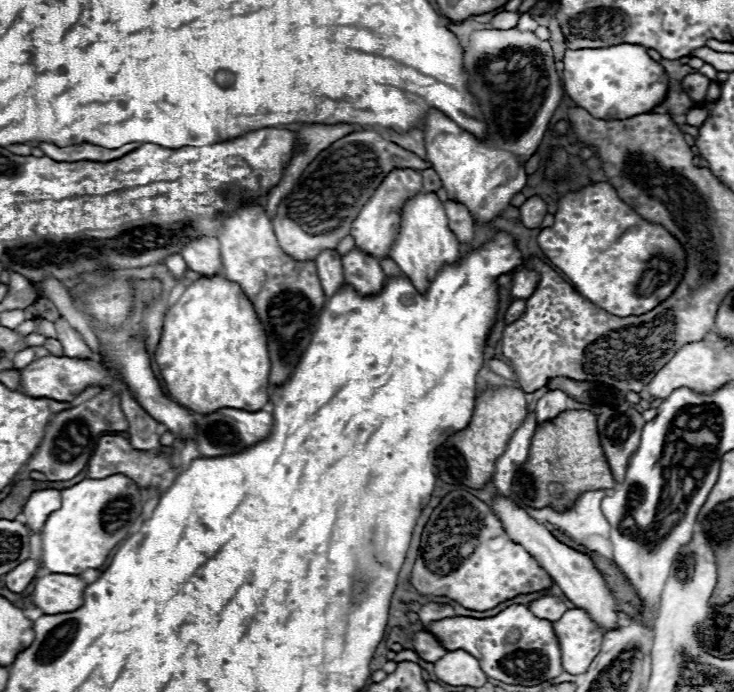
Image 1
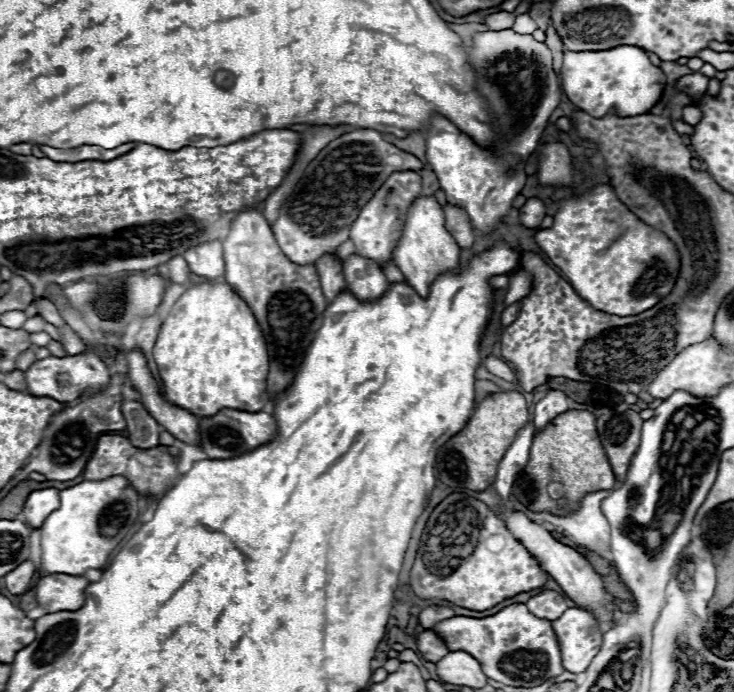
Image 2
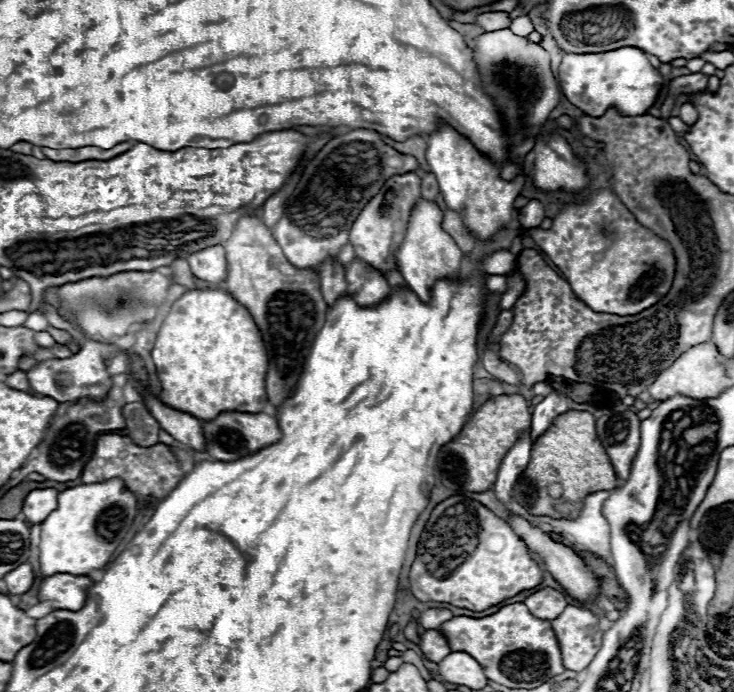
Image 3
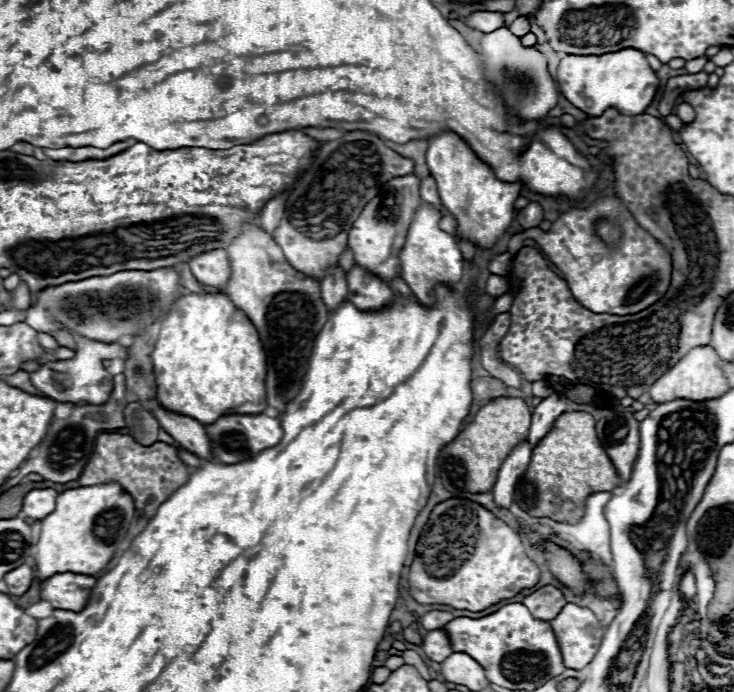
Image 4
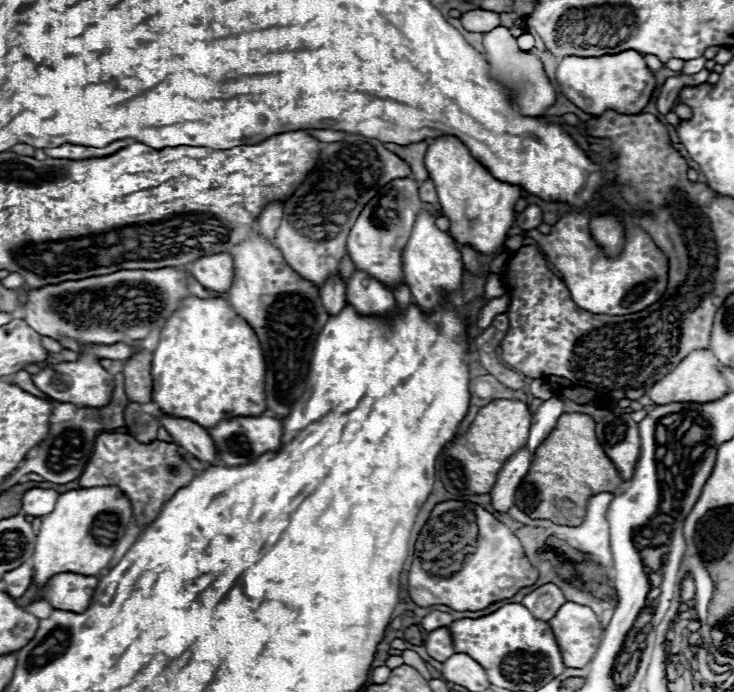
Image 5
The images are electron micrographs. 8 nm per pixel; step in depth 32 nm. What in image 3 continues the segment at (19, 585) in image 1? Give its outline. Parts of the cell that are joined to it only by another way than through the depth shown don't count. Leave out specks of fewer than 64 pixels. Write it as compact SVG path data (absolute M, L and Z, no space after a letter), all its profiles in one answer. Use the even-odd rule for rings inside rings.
M30 562L20 564L16 570L12 570L12 572L8 572L4 576L4 582L6 582L10 594L24 594L24 592L28 592L32 582L34 582L34 568L32 568L32 564Z

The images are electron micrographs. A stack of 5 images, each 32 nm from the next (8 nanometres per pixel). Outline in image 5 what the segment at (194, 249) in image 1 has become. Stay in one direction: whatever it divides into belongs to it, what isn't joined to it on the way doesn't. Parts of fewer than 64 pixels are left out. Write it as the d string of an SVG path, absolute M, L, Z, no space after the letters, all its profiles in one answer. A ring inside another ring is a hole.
M212 254L190 264L190 274L208 290L226 294L234 278L234 260L230 254Z

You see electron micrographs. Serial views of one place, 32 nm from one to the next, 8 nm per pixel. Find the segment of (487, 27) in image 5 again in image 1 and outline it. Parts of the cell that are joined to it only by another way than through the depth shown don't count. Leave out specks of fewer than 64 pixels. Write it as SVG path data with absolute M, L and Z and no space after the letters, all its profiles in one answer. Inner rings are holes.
M498 12L498 14L494 14L494 18L490 20L490 24L492 24L492 28L496 28L496 30L514 28L516 22L518 22L518 16L520 16L520 14L516 14L516 12Z

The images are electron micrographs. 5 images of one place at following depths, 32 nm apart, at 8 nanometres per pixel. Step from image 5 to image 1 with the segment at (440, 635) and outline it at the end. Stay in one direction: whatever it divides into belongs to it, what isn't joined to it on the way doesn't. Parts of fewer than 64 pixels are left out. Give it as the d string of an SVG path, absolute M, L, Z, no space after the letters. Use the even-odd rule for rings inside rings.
M416 632L414 634L414 650L426 662L436 662L448 652L430 632Z

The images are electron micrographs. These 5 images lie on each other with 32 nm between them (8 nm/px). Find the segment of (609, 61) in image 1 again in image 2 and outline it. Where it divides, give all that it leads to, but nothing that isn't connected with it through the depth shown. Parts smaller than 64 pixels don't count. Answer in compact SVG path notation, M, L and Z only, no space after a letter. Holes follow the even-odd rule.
M618 46L602 52L564 52L560 68L560 84L564 94L580 110L588 110L594 118L614 110L618 116L646 114L662 96L664 74L648 60L638 46Z

